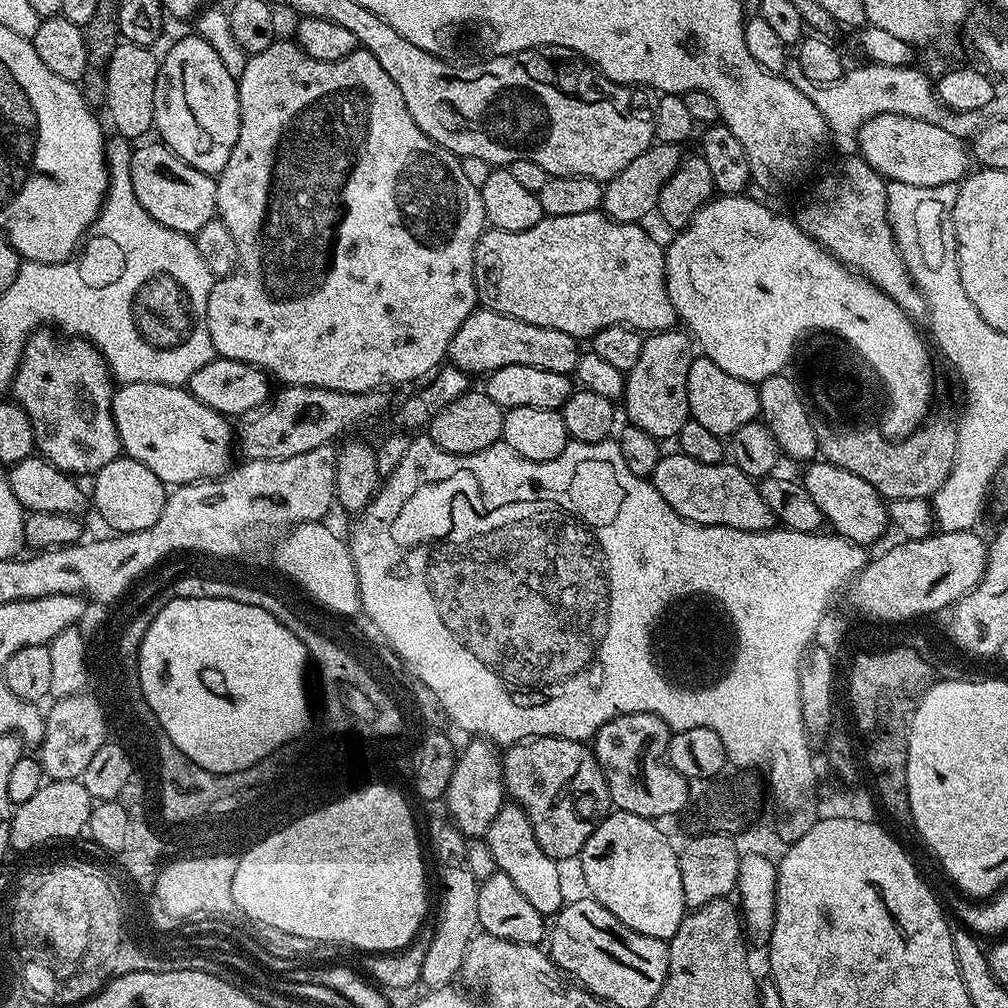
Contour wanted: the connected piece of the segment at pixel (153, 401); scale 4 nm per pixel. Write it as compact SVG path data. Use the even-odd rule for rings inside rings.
M138 382L137 384L120 384L112 395L112 413L114 414L114 422L116 429L120 435L120 447L123 455L134 458L138 462L142 462L146 466L150 466L150 470L154 470L154 474L158 474L158 478L166 486L179 486L182 484L197 484L199 480L214 480L217 476L223 476L225 472L233 467L232 452L234 456L234 428L229 417L215 412L210 406L203 404L194 394L188 391L187 387L177 386L174 384L147 384L146 382Z

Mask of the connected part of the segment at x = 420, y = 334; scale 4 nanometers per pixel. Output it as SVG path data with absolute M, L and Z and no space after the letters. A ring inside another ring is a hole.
M277 38L266 50L253 52L246 62L246 70L238 77L236 86L238 90L238 102L240 103L240 129L238 130L238 142L234 146L234 154L230 154L230 162L218 173L216 180L216 210L218 218L226 222L226 227L230 229L230 235L234 238L234 243L238 245L238 262L236 270L230 276L219 277L213 283L210 290L210 302L206 306L206 318L210 326L210 342L214 342L216 356L234 362L246 362L255 368L261 368L268 373L273 381L281 380L279 383L284 386L301 384L311 388L325 388L326 390L342 390L343 392L375 392L387 389L387 384L408 384L411 380L423 381L429 374L435 373L437 369L445 363L448 355L448 347L458 334L458 326L470 318L470 314L476 311L478 301L476 298L476 271L474 270L474 250L480 235L486 230L484 219L484 207L480 197L480 189L474 187L466 179L466 173L462 171L460 157L450 150L438 146L431 140L424 131L410 118L410 110L406 106L406 98L402 98L402 90L398 90L398 85L394 83L394 78L382 70L378 58L370 54L367 48L357 47L356 51L346 54L346 58L335 60L334 62L322 62L318 58L310 58L296 45L295 42L284 41L284 38Z

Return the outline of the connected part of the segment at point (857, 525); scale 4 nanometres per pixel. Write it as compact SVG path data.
M812 462L802 475L802 482L806 486L806 494L814 498L818 510L822 510L825 521L833 524L835 531L845 540L854 544L869 546L884 531L890 528L888 505L884 497L878 495L870 482L858 478L858 474L850 474L850 470L842 470L838 466L827 462Z

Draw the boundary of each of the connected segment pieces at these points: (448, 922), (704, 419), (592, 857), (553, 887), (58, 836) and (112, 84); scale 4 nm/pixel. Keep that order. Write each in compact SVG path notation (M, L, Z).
M454 826L447 827L438 829L432 836L432 852L436 855L436 864L444 871L444 889L440 892L440 917L434 923L430 951L422 961L420 984L428 990L449 987L457 979L462 958L466 958L468 941L477 935L480 928L476 897L478 882L466 866L466 837Z
M703 354L697 355L690 366L690 374L686 378L686 394L689 417L721 438L732 437L738 426L746 426L746 422L760 416L757 385L751 384L749 380L734 378L734 374L726 374L722 366L718 366Z
M619 810L609 811L608 817L596 827L594 834L586 838L586 846L582 846L578 863L580 872L584 875L584 884L588 887L587 895L591 899L606 906L606 910L610 910L610 914L614 914L618 922L630 926L630 930L638 930L638 934L646 934L650 938L667 942L684 921L686 905L680 858L677 849L672 849L667 834L660 826L657 821L647 820L645 816Z
M506 802L502 810L498 810L498 815L494 817L494 822L490 822L490 830L482 838L490 846L490 854L494 854L494 862L499 872L506 874L506 878L514 881L514 886L518 886L518 891L546 918L555 917L556 913L564 907L566 897L564 897L564 880L560 877L561 865L542 846L538 846L538 838L534 838L534 826L530 824L530 818L526 810L515 802Z
M48 780L30 802L22 802L13 811L10 826L10 845L20 852L28 852L47 840L68 840L88 827L94 799L80 780Z
M122 42L114 50L114 54L110 58L108 69L106 70L106 94L108 95L108 99L106 101L106 109L108 108L108 116L110 119L112 119L113 126L116 127L115 131L129 142L139 141L141 138L144 138L139 138L139 136L144 136L147 134L147 132L151 133L154 128L154 86L158 82L158 70L160 69L160 60L158 59L158 56L155 56L155 54L152 53L152 51L153 49L151 47L142 44L129 44L127 42Z

